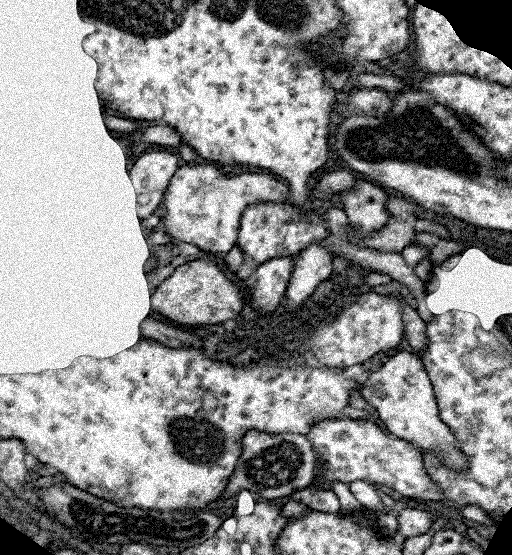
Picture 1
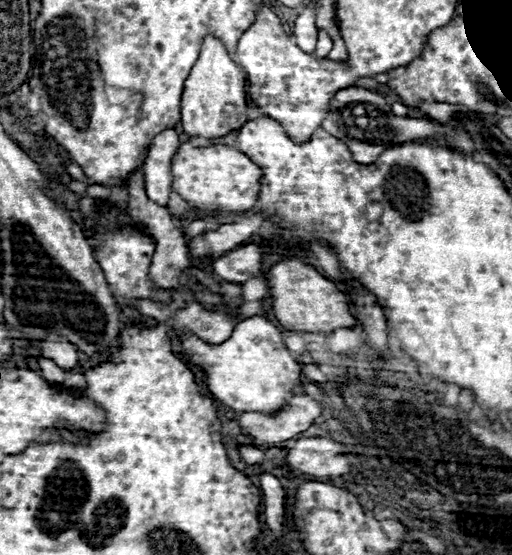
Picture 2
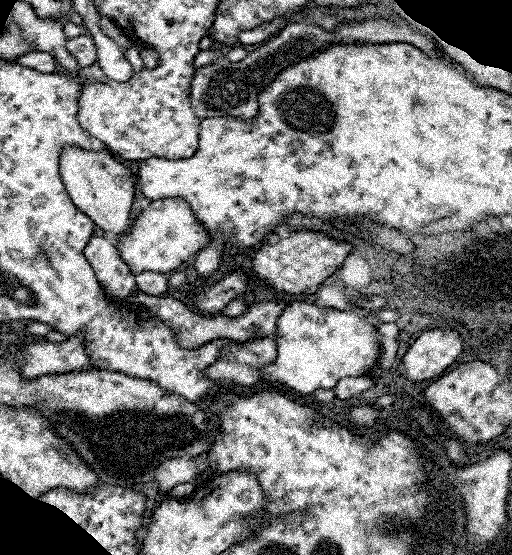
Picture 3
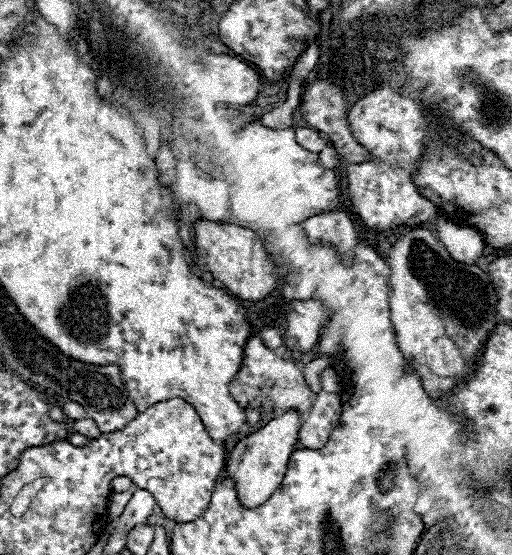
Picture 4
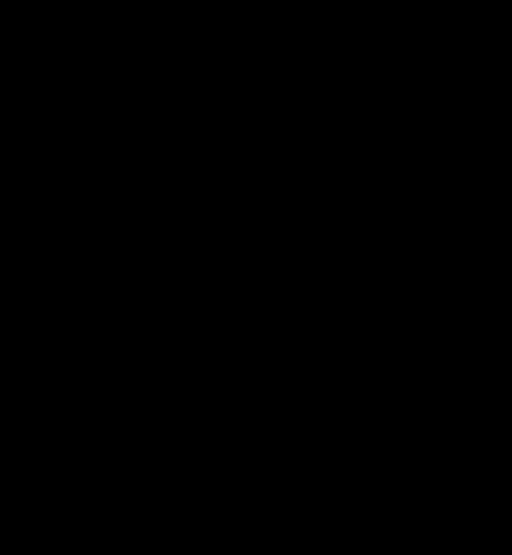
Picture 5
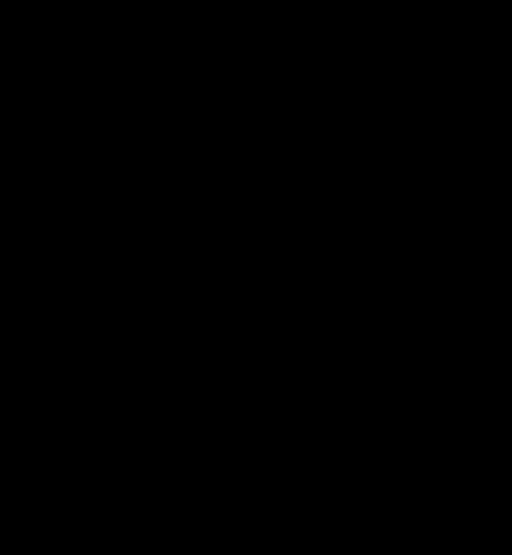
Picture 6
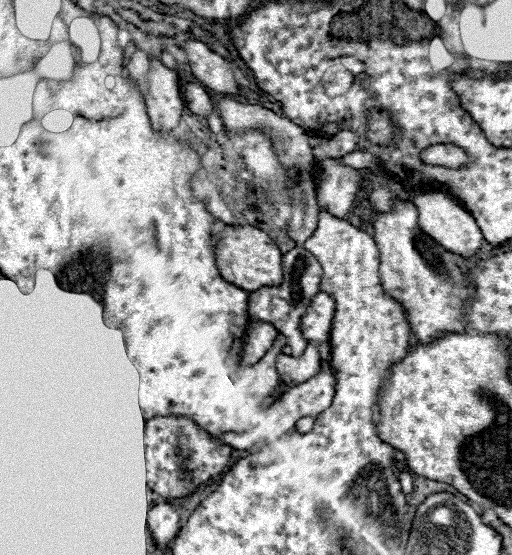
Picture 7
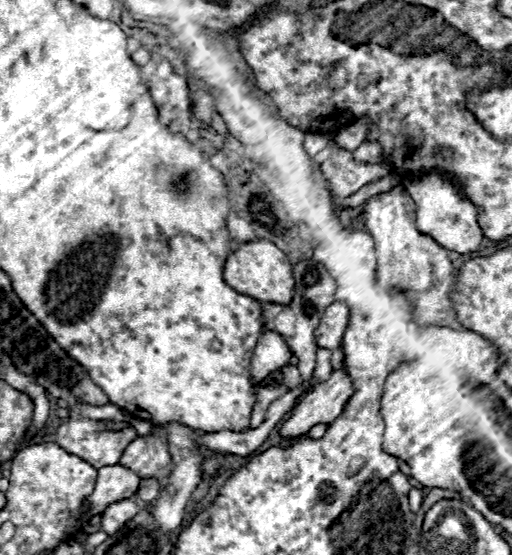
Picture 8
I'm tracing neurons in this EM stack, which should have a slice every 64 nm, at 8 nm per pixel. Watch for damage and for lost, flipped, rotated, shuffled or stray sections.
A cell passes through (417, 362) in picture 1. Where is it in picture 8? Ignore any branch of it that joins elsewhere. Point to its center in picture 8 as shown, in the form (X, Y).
(326, 402)

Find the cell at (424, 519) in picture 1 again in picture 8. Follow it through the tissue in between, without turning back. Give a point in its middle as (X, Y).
(117, 513)

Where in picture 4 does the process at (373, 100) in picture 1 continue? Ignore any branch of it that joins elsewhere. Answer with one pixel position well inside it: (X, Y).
(467, 244)

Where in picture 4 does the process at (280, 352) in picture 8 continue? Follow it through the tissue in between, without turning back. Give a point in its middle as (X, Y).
(273, 340)

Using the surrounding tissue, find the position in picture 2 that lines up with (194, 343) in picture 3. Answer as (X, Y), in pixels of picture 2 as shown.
(166, 280)

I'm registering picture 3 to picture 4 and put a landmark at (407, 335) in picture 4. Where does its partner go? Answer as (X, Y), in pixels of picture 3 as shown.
(126, 385)

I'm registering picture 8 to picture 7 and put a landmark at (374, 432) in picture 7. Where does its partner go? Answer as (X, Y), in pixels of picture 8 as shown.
(382, 443)

